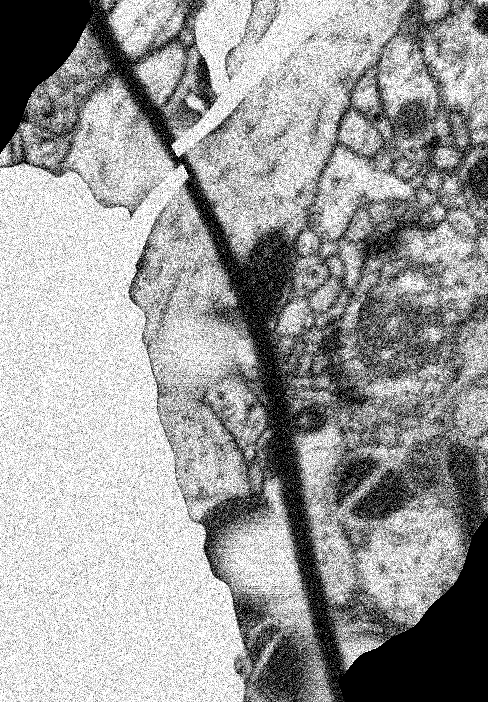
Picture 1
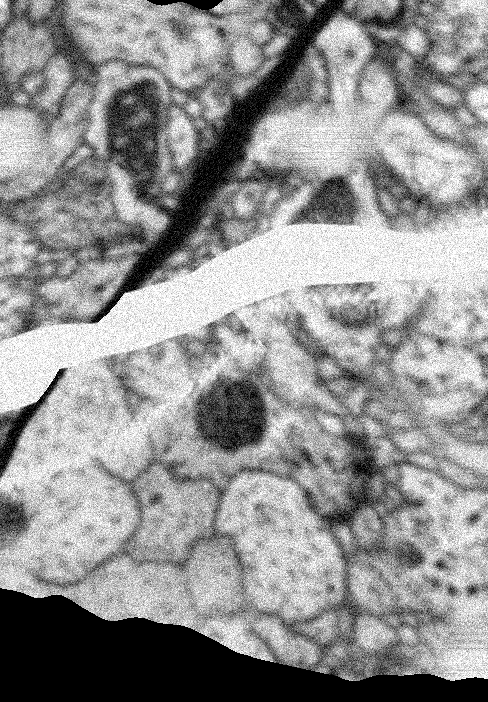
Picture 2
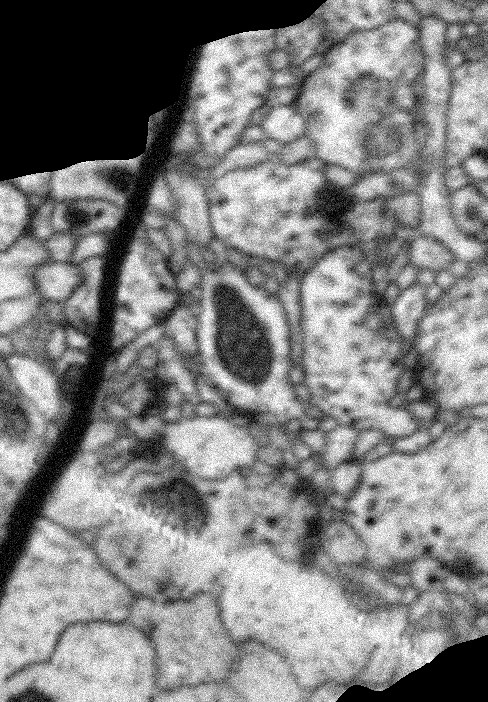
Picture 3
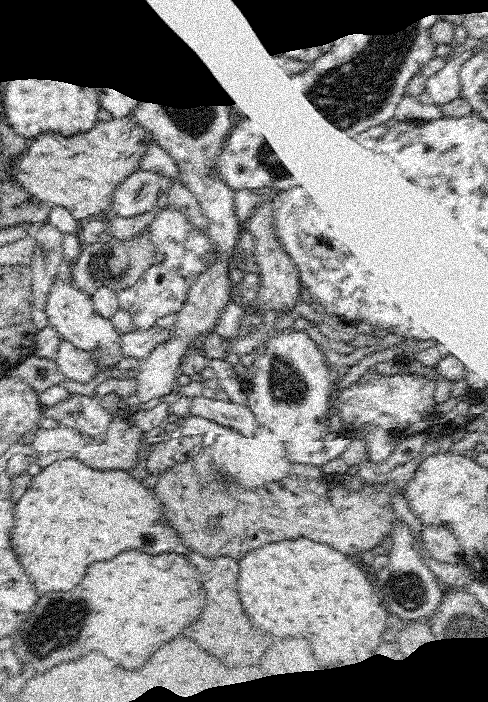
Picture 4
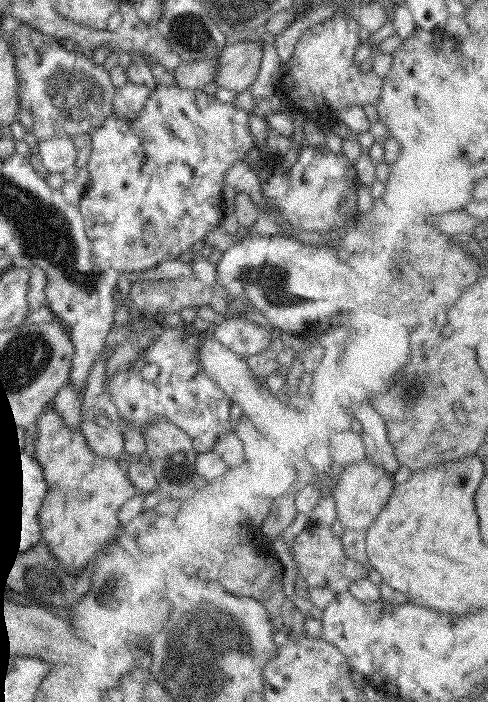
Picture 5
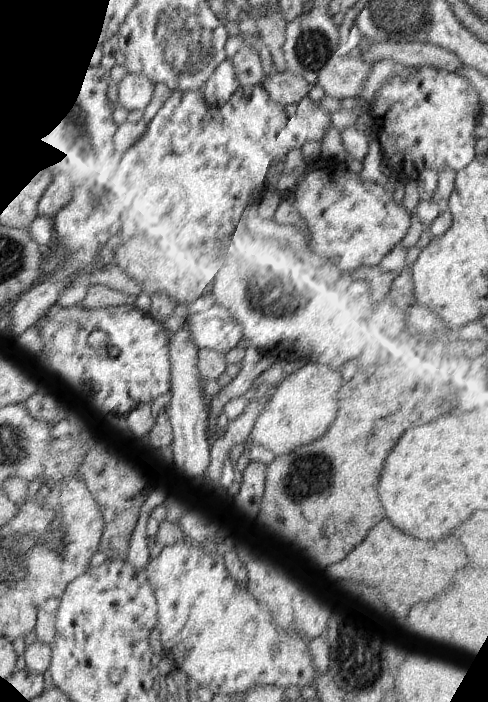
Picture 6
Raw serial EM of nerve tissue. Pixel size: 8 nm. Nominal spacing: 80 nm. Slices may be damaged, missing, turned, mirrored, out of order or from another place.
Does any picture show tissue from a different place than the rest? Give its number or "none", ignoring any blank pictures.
1

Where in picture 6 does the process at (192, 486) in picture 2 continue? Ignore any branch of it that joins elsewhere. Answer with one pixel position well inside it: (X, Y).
(411, 572)

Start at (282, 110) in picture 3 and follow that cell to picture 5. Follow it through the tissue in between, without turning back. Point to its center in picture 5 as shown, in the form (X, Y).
(59, 154)

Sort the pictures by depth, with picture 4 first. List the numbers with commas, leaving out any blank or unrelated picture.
4, 5, 6, 3, 2

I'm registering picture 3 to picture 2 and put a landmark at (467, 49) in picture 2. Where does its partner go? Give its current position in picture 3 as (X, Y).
(235, 86)

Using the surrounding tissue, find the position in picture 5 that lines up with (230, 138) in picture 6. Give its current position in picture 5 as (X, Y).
(162, 146)

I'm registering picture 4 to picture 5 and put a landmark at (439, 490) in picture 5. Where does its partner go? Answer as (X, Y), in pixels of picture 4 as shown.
(133, 517)

